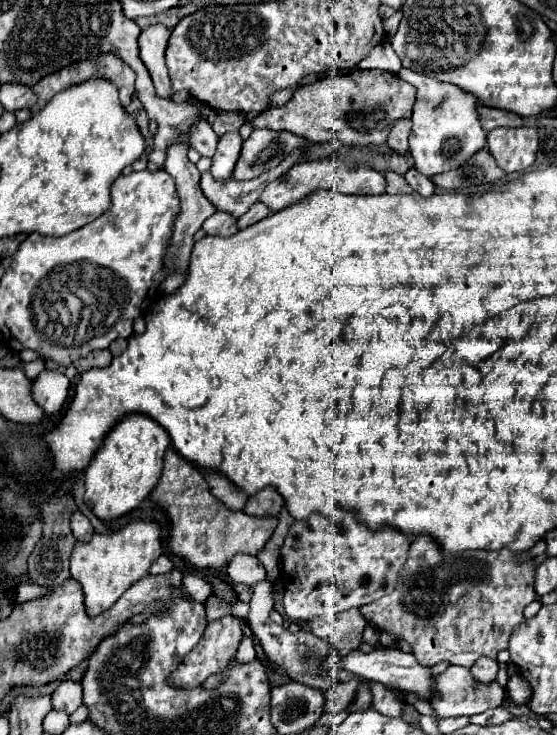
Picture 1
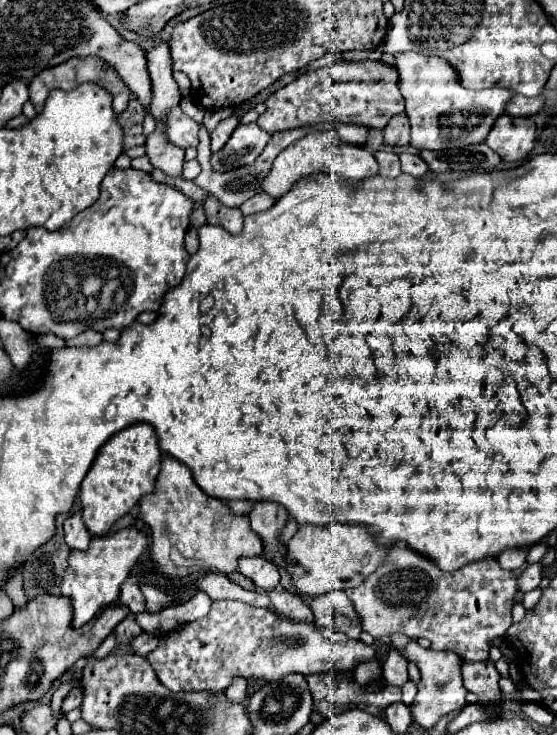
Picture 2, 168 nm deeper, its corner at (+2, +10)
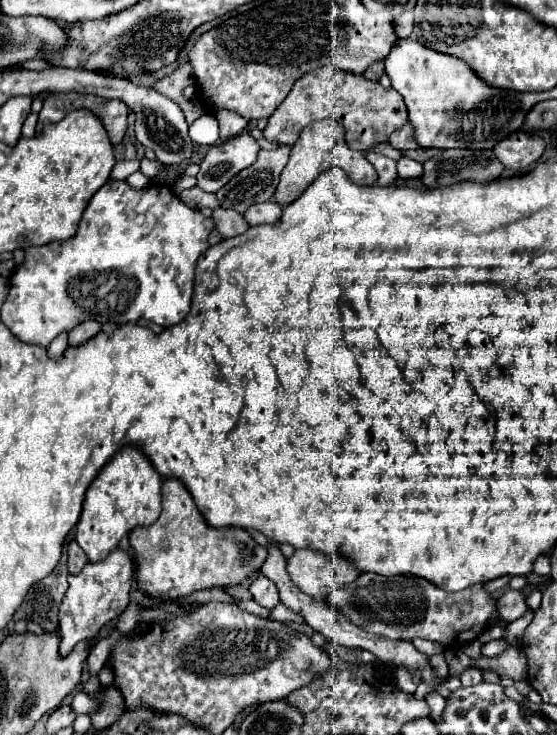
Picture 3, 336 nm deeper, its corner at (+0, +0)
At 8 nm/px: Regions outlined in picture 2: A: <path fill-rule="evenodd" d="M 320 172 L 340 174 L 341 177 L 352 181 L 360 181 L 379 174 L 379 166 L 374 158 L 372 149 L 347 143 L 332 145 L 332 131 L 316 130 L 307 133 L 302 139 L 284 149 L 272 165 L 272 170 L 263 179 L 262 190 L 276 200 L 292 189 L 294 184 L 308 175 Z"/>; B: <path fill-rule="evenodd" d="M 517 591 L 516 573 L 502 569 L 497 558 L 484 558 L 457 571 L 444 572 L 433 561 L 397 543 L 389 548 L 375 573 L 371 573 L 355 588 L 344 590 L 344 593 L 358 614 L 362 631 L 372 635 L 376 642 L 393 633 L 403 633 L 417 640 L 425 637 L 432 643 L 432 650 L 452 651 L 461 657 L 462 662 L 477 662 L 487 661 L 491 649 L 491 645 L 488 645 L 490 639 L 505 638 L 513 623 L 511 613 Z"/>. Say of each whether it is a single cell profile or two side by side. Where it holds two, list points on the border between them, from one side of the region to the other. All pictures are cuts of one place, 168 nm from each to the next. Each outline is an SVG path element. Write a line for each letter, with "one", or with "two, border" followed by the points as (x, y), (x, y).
A: one
B: one

